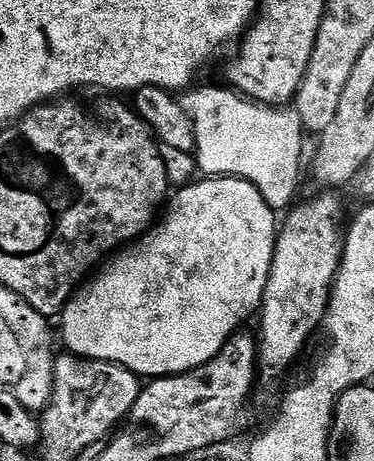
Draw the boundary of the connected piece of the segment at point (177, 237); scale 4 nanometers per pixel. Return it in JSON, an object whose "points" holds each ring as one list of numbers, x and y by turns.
{"points":[[213,177,199,180,203,181,195,181,192,185,185,186,175,198,173,198,174,196,170,198,170,201,172,200,171,206,169,206,169,201,166,206,166,209,168,208,167,214,164,215,163,222,161,222,161,217,161,220,152,224,151,228,142,237,118,250,90,280,80,284,79,288,75,290,75,294,71,296,71,300,68,301,61,314,63,341,71,348,68,350,74,356,85,357,88,361,112,361,114,365,125,367,140,379,175,377,178,373,189,373,191,370,200,369,202,365,209,363,218,355,221,347,225,347,227,340,240,332,242,325,239,324,242,321,249,320,250,317,252,320,258,314,263,304,265,283,269,279,269,271,275,254,275,239,277,236,276,210,267,206,267,200,263,198,261,191,257,191,257,187,253,183,243,181,240,177]]}

